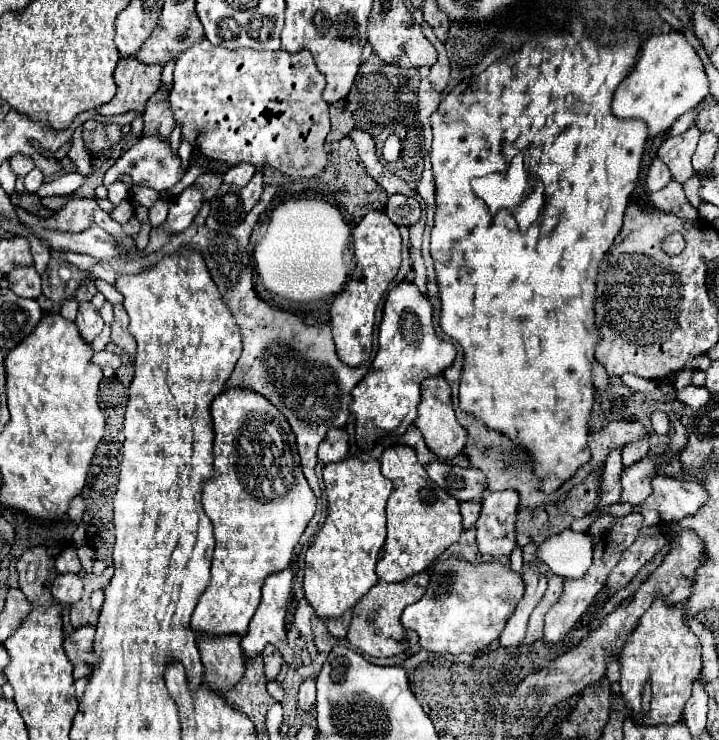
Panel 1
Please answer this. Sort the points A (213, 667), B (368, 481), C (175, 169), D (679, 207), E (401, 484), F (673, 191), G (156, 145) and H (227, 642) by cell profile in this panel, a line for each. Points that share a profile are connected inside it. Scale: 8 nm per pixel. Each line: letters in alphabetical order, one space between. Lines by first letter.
A H
B
C G
D F
E

